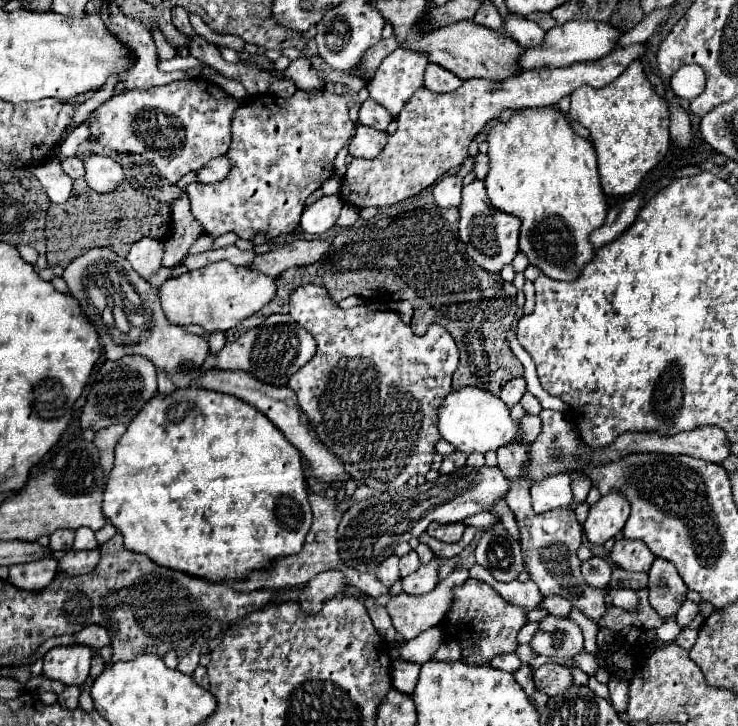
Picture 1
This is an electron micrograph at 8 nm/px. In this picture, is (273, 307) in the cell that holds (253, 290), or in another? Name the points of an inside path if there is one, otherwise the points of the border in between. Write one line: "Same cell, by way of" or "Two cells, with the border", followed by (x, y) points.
Two cells, with the border (226, 334), (227, 331), (235, 330), (235, 327), (238, 327), (245, 319), (261, 311), (265, 305), (268, 305), (273, 300), (278, 289), (276, 278)

